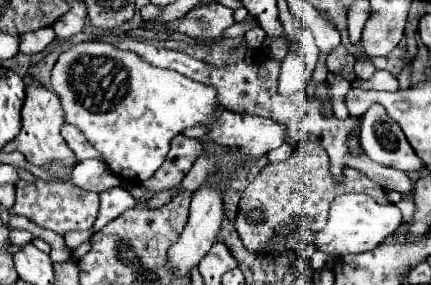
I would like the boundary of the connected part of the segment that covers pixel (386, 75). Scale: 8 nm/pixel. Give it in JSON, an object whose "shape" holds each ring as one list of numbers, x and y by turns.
{"shape":[[375,71,375,75,369,81,353,81,355,85,363,89,377,89,377,91,395,91,399,89,399,81,389,71]]}

